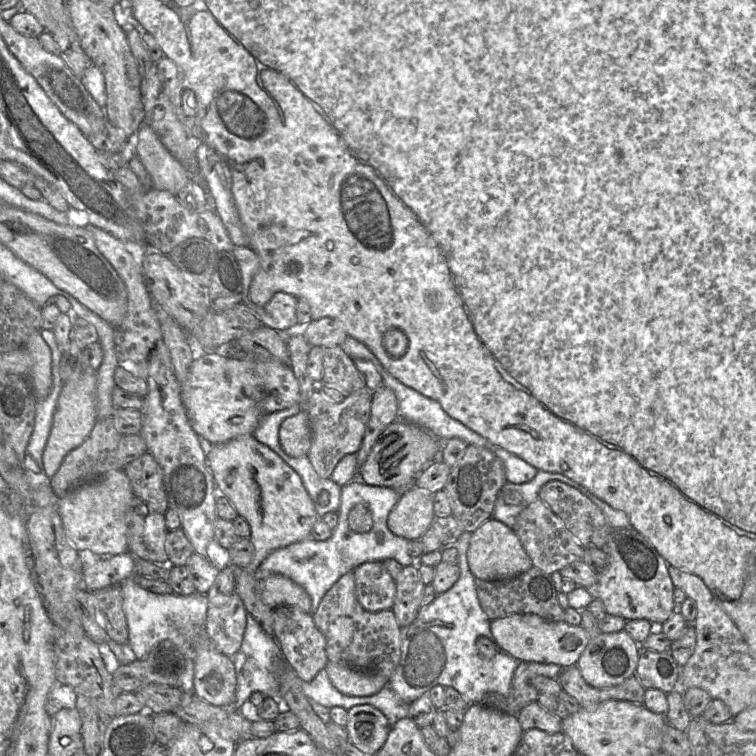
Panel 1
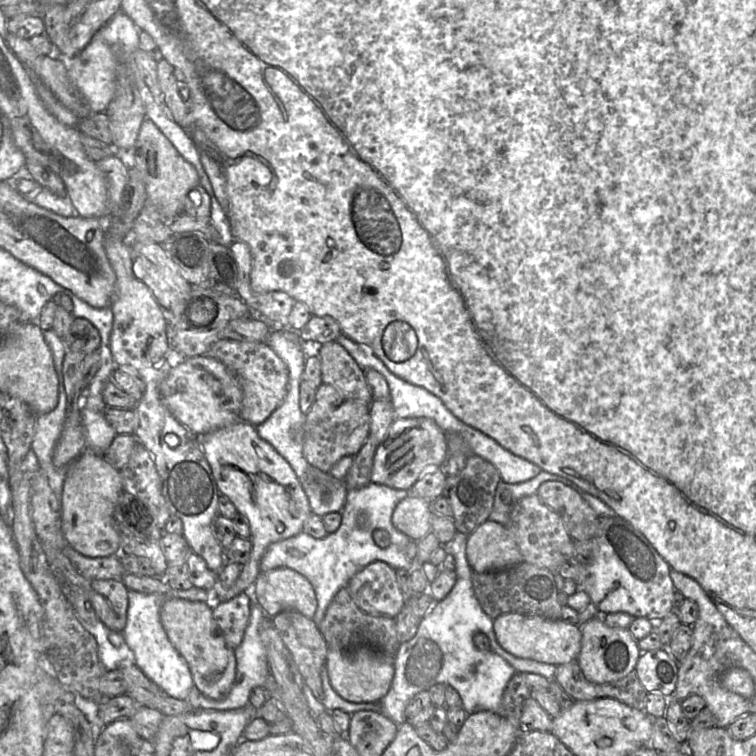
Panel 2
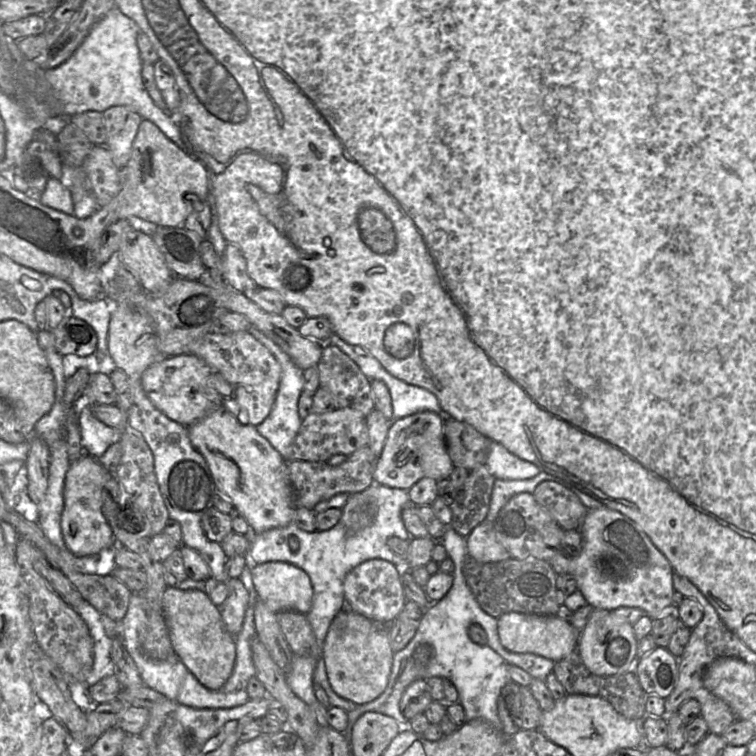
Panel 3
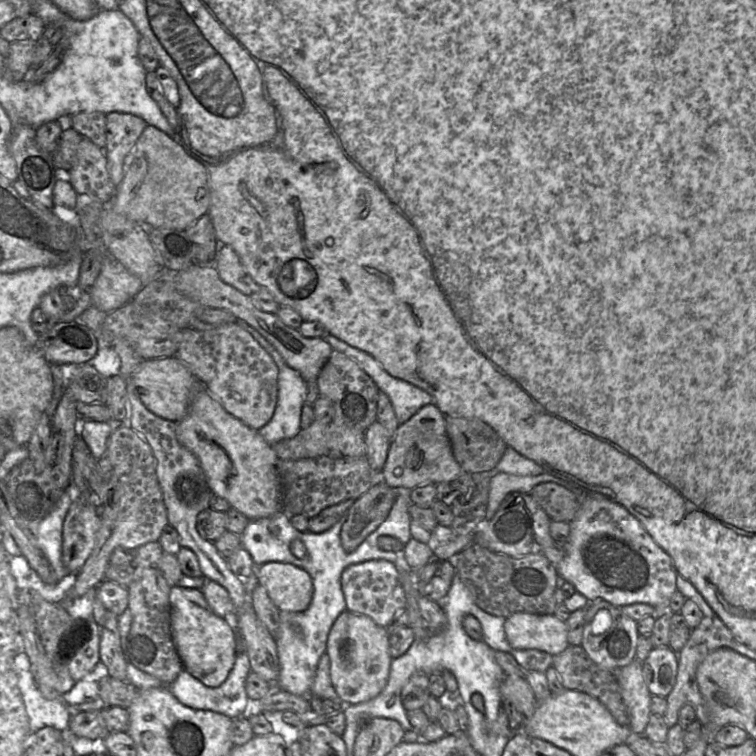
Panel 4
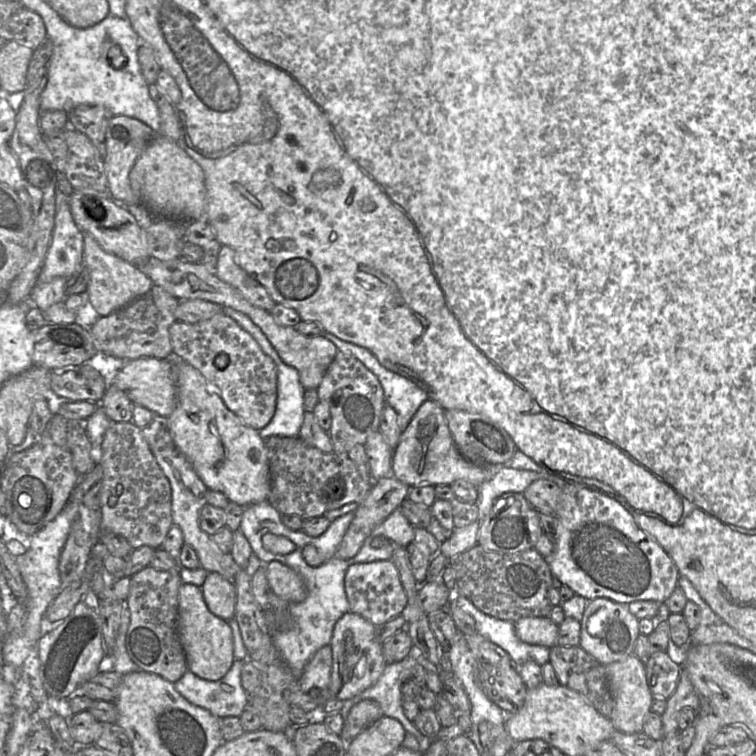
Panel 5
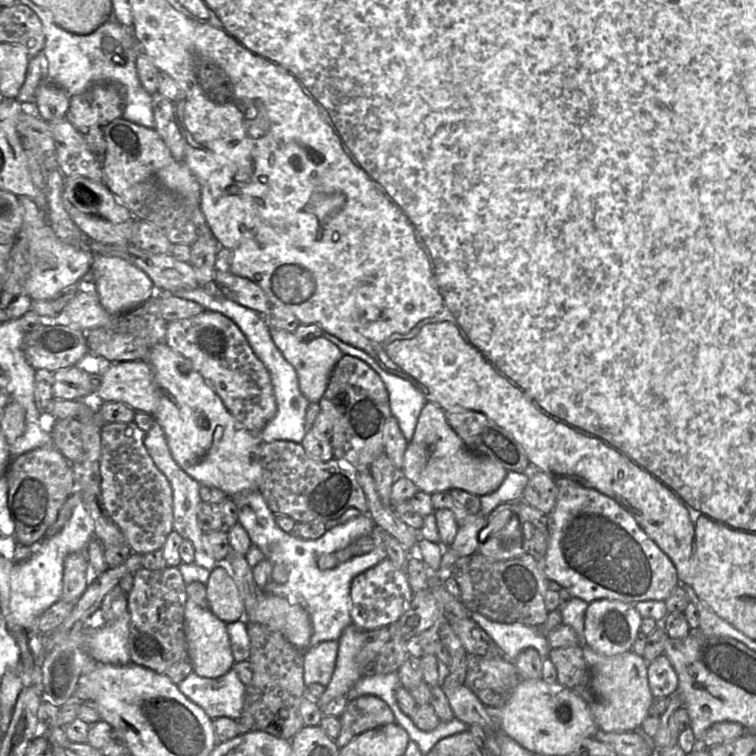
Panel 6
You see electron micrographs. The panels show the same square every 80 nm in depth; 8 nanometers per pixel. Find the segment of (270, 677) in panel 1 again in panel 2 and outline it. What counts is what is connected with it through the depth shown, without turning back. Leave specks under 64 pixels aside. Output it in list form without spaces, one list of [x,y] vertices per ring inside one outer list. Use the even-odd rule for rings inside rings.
[[[253,587],[248,591],[248,597],[250,598],[250,616],[242,642],[234,650],[236,658],[236,675],[232,688],[224,700],[218,701],[204,696],[194,685],[186,698],[194,710],[233,710],[245,707],[249,703],[251,690],[258,686],[264,688],[266,680],[270,676],[270,667],[265,647],[260,636],[263,621],[268,616],[257,603]]]

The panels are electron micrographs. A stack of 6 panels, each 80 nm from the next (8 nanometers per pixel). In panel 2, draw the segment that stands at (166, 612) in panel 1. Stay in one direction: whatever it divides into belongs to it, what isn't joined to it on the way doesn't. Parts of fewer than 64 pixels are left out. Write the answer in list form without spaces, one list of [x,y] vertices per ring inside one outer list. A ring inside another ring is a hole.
[[[195,586],[188,590],[170,589],[164,595],[128,590],[127,621],[121,634],[134,653],[135,665],[144,675],[157,684],[166,695],[176,699],[186,699],[194,683],[187,662],[169,641],[160,620],[160,610],[166,598],[180,598],[200,602],[209,600],[207,590]]]

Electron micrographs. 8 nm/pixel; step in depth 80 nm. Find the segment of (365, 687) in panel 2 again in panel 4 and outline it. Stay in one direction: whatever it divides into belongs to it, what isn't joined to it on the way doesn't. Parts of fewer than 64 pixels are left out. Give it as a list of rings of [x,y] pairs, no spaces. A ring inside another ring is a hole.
[[[346,609],[337,617],[328,635],[326,653],[330,659],[331,682],[342,702],[367,702],[384,689],[392,661],[388,638],[387,629],[364,614]]]

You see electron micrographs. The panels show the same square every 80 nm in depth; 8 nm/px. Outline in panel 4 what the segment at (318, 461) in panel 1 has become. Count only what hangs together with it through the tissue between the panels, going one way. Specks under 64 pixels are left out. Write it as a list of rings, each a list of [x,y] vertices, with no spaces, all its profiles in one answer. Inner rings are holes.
[[[315,419],[308,428],[301,429],[295,437],[281,440],[271,446],[281,460],[328,456],[331,451],[339,451],[346,457],[362,457],[367,454],[365,431],[354,429],[344,424],[337,424],[334,420],[329,423],[323,423]]]

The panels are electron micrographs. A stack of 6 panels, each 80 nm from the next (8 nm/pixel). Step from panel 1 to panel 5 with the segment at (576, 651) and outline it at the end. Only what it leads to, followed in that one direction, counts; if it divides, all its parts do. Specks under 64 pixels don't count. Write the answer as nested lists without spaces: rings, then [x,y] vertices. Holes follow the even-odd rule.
[[[522,617],[514,626],[517,637],[523,642],[548,648],[557,645],[559,625],[550,617]]]

